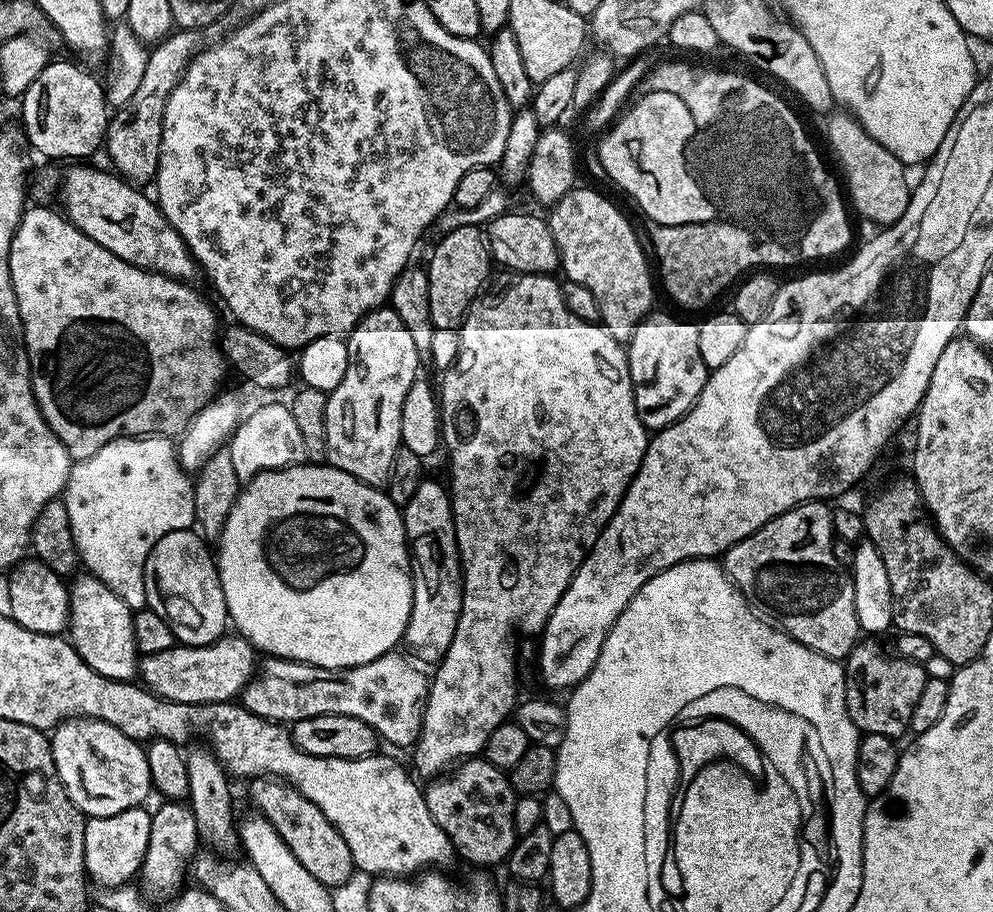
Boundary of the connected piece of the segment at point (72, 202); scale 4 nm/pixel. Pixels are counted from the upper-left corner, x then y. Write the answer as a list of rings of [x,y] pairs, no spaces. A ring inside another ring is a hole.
[[[80,168],[77,172],[70,173],[65,180],[62,180],[62,187],[58,192],[58,196],[64,199],[63,215],[68,217],[74,227],[82,230],[82,234],[98,242],[98,246],[110,250],[110,254],[118,254],[122,262],[130,262],[142,270],[157,272],[175,280],[195,281],[195,276],[198,276],[198,265],[192,257],[192,251],[186,246],[178,230],[174,230],[174,226],[170,226],[170,222],[160,212],[160,205],[151,195],[143,196],[140,193],[143,191],[139,187],[120,179],[119,175],[111,175],[98,168]]]

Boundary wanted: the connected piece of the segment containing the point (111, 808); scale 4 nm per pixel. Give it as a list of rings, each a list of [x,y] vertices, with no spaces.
[[[73,718],[56,725],[50,732],[52,757],[58,778],[74,806],[85,817],[122,814],[122,810],[141,807],[154,789],[146,751],[137,741],[110,722]]]

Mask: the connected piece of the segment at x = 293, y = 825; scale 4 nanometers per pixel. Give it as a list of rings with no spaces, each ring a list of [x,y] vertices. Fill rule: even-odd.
[[[256,778],[251,784],[252,804],[256,807],[253,809],[268,819],[274,830],[278,830],[282,842],[290,846],[294,858],[298,858],[298,862],[302,862],[302,866],[306,866],[306,870],[318,878],[318,882],[333,890],[350,878],[354,871],[350,846],[346,846],[342,834],[338,834],[326,814],[322,814],[322,810],[318,810],[310,798],[303,796],[297,788],[275,778]]]

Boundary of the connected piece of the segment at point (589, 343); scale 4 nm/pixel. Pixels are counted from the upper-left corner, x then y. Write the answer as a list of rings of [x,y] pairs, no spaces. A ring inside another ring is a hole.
[[[520,274],[513,284],[508,284],[497,296],[481,295],[473,300],[468,308],[464,323],[460,325],[460,345],[458,358],[454,366],[443,377],[444,389],[438,392],[440,411],[442,413],[442,440],[452,451],[452,517],[456,531],[456,549],[460,551],[460,567],[464,597],[460,607],[458,626],[454,630],[454,638],[446,650],[446,654],[435,665],[436,677],[431,677],[428,686],[428,702],[424,707],[422,730],[411,753],[415,775],[439,778],[457,764],[479,757],[486,746],[486,738],[494,734],[498,725],[505,723],[513,715],[518,704],[516,698],[516,636],[539,637],[544,631],[550,614],[554,614],[554,606],[562,598],[566,586],[574,578],[578,566],[592,548],[592,543],[600,536],[600,531],[608,524],[609,518],[616,513],[620,499],[628,483],[636,476],[642,458],[648,449],[649,429],[638,418],[636,399],[630,378],[630,366],[625,345],[613,338],[604,329],[604,325],[590,320],[579,320],[566,306],[560,293],[561,281],[552,274]],[[469,408],[472,411],[472,433],[465,440],[456,440],[456,432],[452,427],[456,424],[456,415]]]

